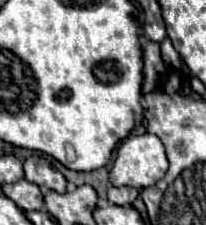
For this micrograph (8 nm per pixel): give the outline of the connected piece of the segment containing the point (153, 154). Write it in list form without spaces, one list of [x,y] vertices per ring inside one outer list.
[[[152,133],[130,135],[116,151],[116,159],[110,169],[110,183],[114,187],[126,185],[144,189],[160,181],[166,171],[168,159],[162,141]]]

